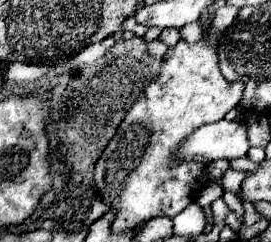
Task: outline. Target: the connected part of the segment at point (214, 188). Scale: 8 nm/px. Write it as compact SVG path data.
M209 182L207 186L200 192L196 201L202 208L210 206L215 199L223 197L223 189L221 185L217 182Z

